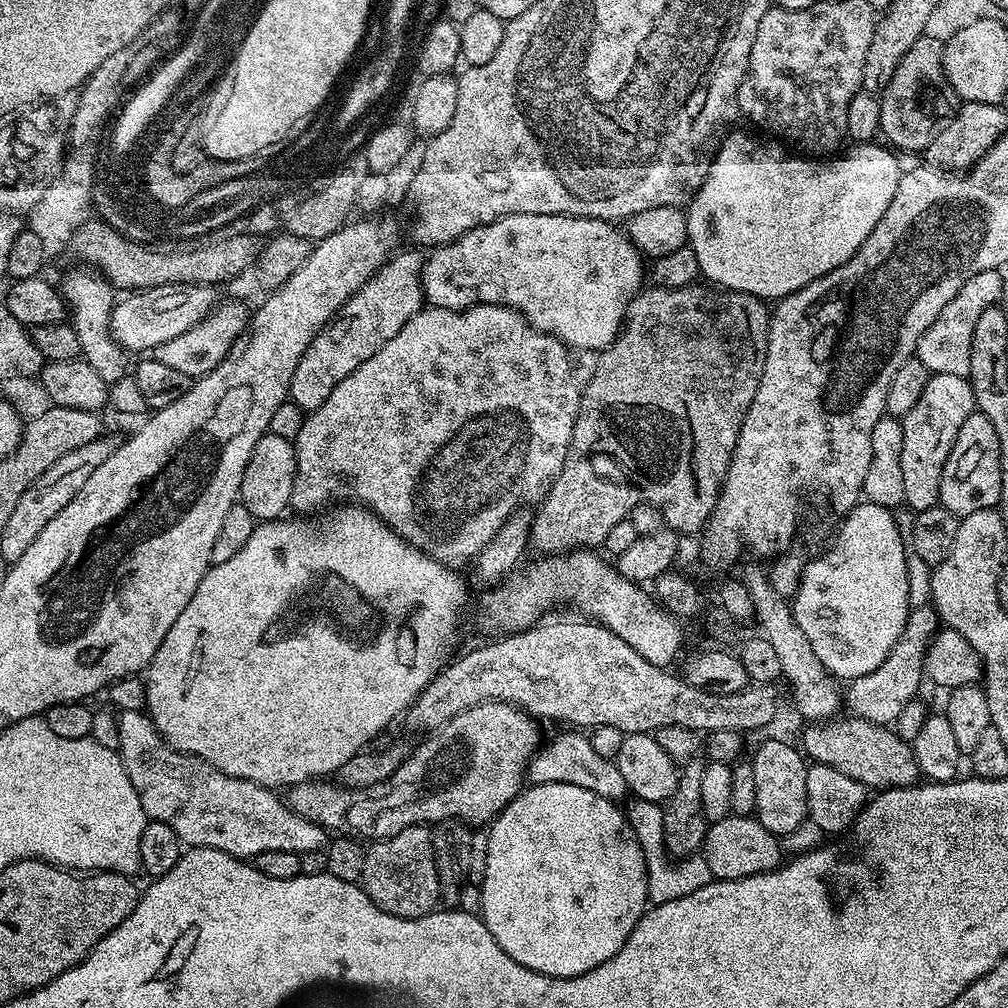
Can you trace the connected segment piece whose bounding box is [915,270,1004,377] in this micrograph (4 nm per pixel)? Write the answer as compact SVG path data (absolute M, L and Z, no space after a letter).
M982 270L974 274L966 282L966 286L962 286L962 290L958 290L958 294L954 294L954 298L946 302L946 306L942 306L942 314L934 318L934 322L928 327L926 334L922 334L916 347L915 359L920 360L922 366L926 366L928 373L968 377L970 342L974 342L974 326L984 311L1001 303L1000 295L1004 292L1004 280L1000 275L997 270Z

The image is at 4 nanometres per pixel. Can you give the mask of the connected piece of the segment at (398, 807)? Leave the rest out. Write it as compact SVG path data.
M487 700L478 706L470 706L443 728L425 735L421 739L424 741L409 751L398 770L381 784L375 784L373 788L348 791L343 784L328 778L305 780L304 783L294 784L287 789L286 803L298 815L329 830L335 829L336 808L340 808L345 822L353 828L351 831L360 838L369 836L368 840L372 842L398 834L404 827L412 824L436 826L441 822L467 822L472 826L484 823L487 825L525 787L528 764L542 744L540 728L535 723L539 724L524 709L509 704L507 700Z

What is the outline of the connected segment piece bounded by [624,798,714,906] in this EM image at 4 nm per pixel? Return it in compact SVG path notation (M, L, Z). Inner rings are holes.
M631 799L625 809L625 815L638 838L640 849L643 852L643 860L647 868L647 894L651 905L665 904L668 901L677 900L694 890L711 883L713 874L702 854L687 856L680 859L672 859L665 850L665 818L664 809L652 800Z

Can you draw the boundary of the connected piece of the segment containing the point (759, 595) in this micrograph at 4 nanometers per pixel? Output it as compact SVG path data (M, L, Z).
M748 564L744 568L742 581L748 587L749 596L753 600L754 620L760 623L759 631L774 646L778 659L782 662L783 679L792 682L792 694L796 698L796 708L805 716L805 721L819 722L831 720L842 708L842 688L837 677L826 671L822 662L818 662L818 654L806 642L806 634L802 626L792 616L791 603L777 594L770 583L770 572L760 564Z

